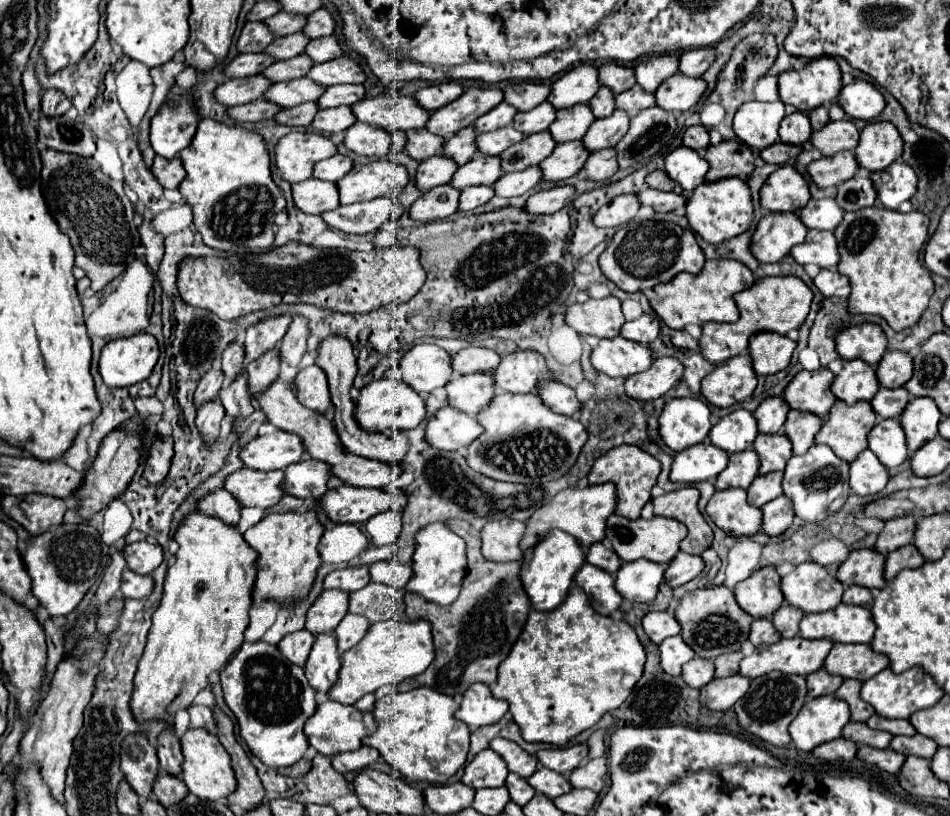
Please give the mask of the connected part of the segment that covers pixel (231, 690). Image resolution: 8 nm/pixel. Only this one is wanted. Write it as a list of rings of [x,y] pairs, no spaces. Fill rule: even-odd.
[[[263,640],[243,642],[221,672],[221,684],[225,702],[237,718],[241,738],[263,764],[269,768],[283,768],[305,756],[309,742],[303,726],[315,714],[317,702],[303,668],[285,660],[277,646]]]

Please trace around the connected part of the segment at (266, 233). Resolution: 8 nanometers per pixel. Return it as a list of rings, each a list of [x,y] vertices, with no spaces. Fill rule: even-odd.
[[[201,120],[193,142],[179,158],[187,170],[179,192],[193,210],[193,224],[203,236],[203,242],[221,252],[235,252],[237,248],[255,252],[271,250],[275,216],[285,208],[285,198],[271,180],[271,160],[263,138],[243,128]]]

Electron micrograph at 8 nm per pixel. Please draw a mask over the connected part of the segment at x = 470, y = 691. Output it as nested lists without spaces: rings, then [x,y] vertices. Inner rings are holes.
[[[477,682],[471,684],[461,696],[461,708],[455,712],[455,718],[465,722],[471,730],[477,730],[479,726],[499,722],[505,712],[507,712],[505,700],[493,698],[491,688]]]

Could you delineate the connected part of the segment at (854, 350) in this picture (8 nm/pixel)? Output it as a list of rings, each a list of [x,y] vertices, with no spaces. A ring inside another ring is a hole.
[[[863,322],[845,328],[837,334],[837,352],[845,360],[867,360],[871,366],[877,366],[887,350],[887,338],[883,330],[873,322]]]

